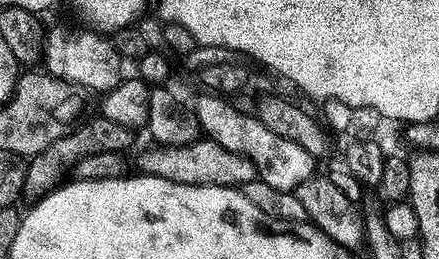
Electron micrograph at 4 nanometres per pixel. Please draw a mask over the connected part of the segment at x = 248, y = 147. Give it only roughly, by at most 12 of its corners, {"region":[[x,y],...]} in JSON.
{"region":[[202,93],[192,103],[207,140],[248,157],[257,178],[294,191],[315,156],[276,137],[257,114]]}

